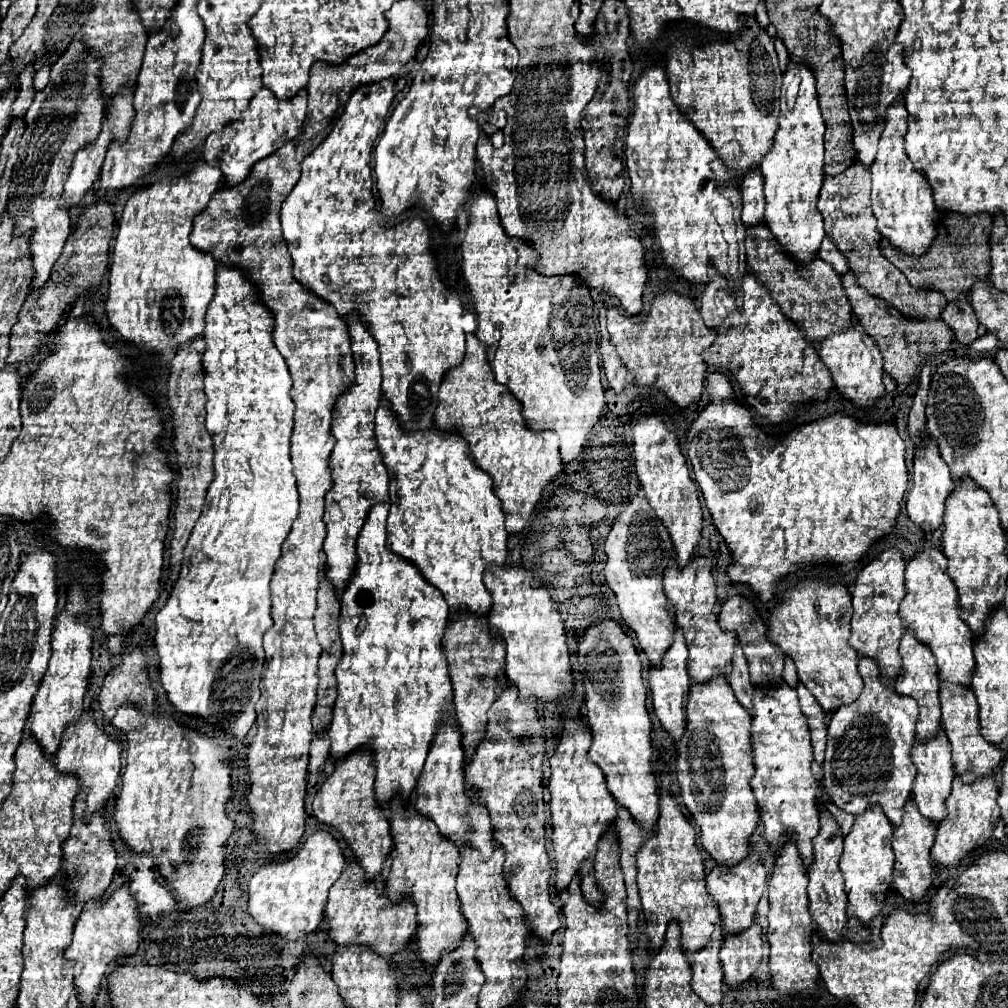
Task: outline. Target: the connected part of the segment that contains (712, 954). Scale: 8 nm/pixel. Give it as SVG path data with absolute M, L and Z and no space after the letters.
M711 938L707 946L689 954L693 980L691 988L705 1000L709 1006L721 1002L721 986L723 986L723 972L719 962L719 948L721 942Z

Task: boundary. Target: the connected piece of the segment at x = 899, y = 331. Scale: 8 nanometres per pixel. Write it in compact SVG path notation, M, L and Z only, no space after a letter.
M851 270L841 276L841 282L843 282L845 294L851 302L853 314L861 320L861 324L865 326L869 336L873 336L873 340L877 342L877 346L883 354L883 362L885 362L883 368L899 384L899 390L905 390L905 386L909 382L913 382L913 378L917 376L919 366L925 362L925 358L929 358L931 354L941 354L949 348L953 334L951 334L951 328L941 318L915 320L915 318L901 314L899 310L891 308L885 300L871 296L863 286L859 286L857 276Z

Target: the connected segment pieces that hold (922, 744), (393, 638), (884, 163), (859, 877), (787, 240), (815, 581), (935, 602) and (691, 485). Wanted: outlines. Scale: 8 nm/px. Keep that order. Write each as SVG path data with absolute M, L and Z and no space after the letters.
M941 726L937 730L937 734L929 740L915 738L913 748L911 748L911 758L913 758L913 764L917 766L917 774L915 774L915 782L913 782L913 800L917 802L919 812L937 824L941 818L947 816L943 802L951 792L951 780L955 774L953 760L951 760L951 744L947 740L945 728Z
M377 502L371 506L365 526L357 536L355 570L345 590L341 592L339 632L343 642L343 656L335 668L339 696L335 700L329 726L333 758L341 758L361 746L369 746L373 750L377 768L375 792L381 804L391 800L397 792L403 796L403 800L409 798L417 784L417 776L423 768L439 720L451 716L457 724L453 712L453 690L447 672L447 658L441 646L443 628L449 616L449 604L433 584L425 582L413 562L395 554L387 546L387 514L389 502Z
M895 100L887 108L887 116L885 116L883 124L885 124L885 130L881 134L879 152L871 166L873 214L877 218L877 228L879 228L881 236L889 238L889 242L893 246L899 246L899 250L919 256L933 242L935 222L937 222L939 214L937 214L937 208L933 202L933 190L929 186L925 174L915 168L915 164L909 160L909 156L903 148L903 136L907 132L907 112L905 112L903 100Z
M873 804L863 814L857 814L851 832L845 836L845 848L839 862L839 870L845 878L845 892L849 898L849 914L869 924L871 918L881 914L885 892L891 886L893 872L893 850L891 850L893 826L885 818L881 806Z
M789 58L787 72L783 74L785 82L791 82L793 76L801 78L799 94L793 108L787 108L785 96L781 96L781 114L779 114L779 128L773 138L771 150L761 160L761 172L765 178L765 222L773 228L773 234L793 256L799 260L809 260L815 256L821 240L825 236L823 230L823 216L817 210L817 196L821 190L821 182L825 178L823 172L823 134L825 134L825 120L819 110L817 102L817 80L813 70L807 64L795 62Z
M805 578L785 590L769 618L769 640L781 646L785 656L791 656L799 680L811 690L821 708L835 710L841 704L853 702L863 688L857 672L857 652L849 644L851 636L851 594L845 584L825 578Z
M939 546L925 548L923 552L915 554L905 570L905 588L907 594L901 602L901 618L905 628L913 628L917 640L923 640L937 658L939 678L947 682L957 682L963 686L969 684L969 676L973 674L973 642L975 636L971 628L961 620L961 606L959 596L953 580L947 574L947 558Z
M659 412L643 414L635 422L633 458L635 458L635 472L645 490L645 496L647 496L651 508L655 510L655 514L661 518L661 522L669 530L669 536L675 544L679 566L685 566L687 560L693 556L693 550L699 542L703 512L701 512L701 504L699 504L697 484L689 476L687 462L679 450L679 440L673 432L667 430L663 416Z

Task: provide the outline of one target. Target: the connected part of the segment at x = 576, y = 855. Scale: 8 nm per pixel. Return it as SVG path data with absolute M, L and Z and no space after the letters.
M569 718L565 722L565 730L561 734L561 742L551 756L551 778L549 778L549 792L551 792L551 842L555 852L555 886L559 890L567 888L573 874L581 874L581 888L585 900L591 904L601 902L601 892L595 884L593 876L593 862L597 852L597 840L603 830L617 818L615 800L605 786L603 772L597 764L587 760L587 752L591 748L591 728L585 724L583 718Z

